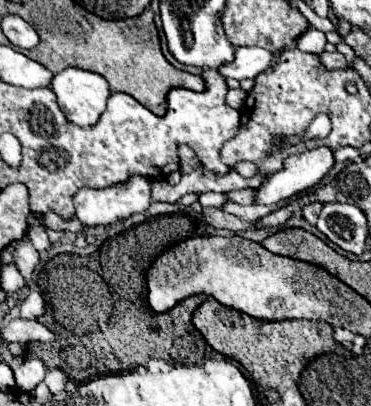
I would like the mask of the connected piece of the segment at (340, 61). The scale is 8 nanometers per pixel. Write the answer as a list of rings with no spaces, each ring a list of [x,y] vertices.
[[[322,52],[322,54],[320,54],[320,62],[322,62],[326,68],[330,68],[330,70],[348,68],[346,56],[340,54],[340,52]]]

